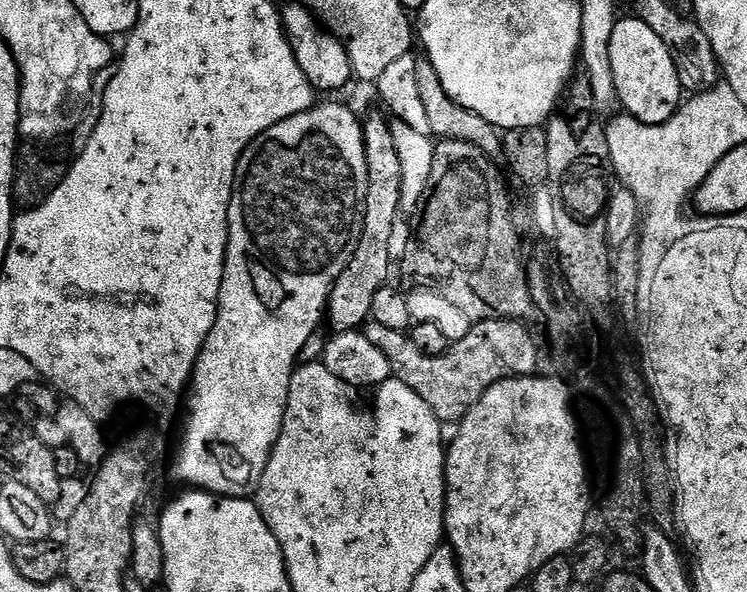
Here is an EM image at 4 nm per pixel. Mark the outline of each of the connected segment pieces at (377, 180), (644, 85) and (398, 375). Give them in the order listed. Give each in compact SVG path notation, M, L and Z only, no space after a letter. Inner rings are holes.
M369 115L369 120L365 119L362 124L368 171L364 229L358 242L358 250L354 250L354 258L350 258L346 270L342 270L328 299L326 316L329 321L332 319L333 333L359 329L371 317L374 294L378 294L378 290L389 283L388 271L392 268L392 235L396 232L396 219L401 219L402 216L402 167L397 147L394 146L392 125L380 116L371 116Z
M635 18L617 19L610 38L610 66L614 70L619 107L635 120L644 124L666 123L681 108L680 70L676 67L675 55L646 22Z
M482 320L473 323L466 338L455 341L440 357L428 357L410 339L408 332L389 330L375 322L363 329L366 338L386 354L395 379L406 382L442 422L459 422L479 402L482 394L499 380L514 376L531 376L537 371L540 352L525 325L518 320Z

